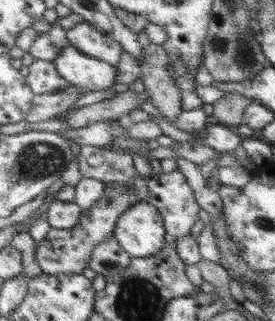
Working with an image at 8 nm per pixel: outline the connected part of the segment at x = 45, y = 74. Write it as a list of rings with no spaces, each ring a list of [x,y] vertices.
[[[35,59],[29,70],[27,77],[37,95],[53,93],[72,85],[60,74],[55,62]]]

